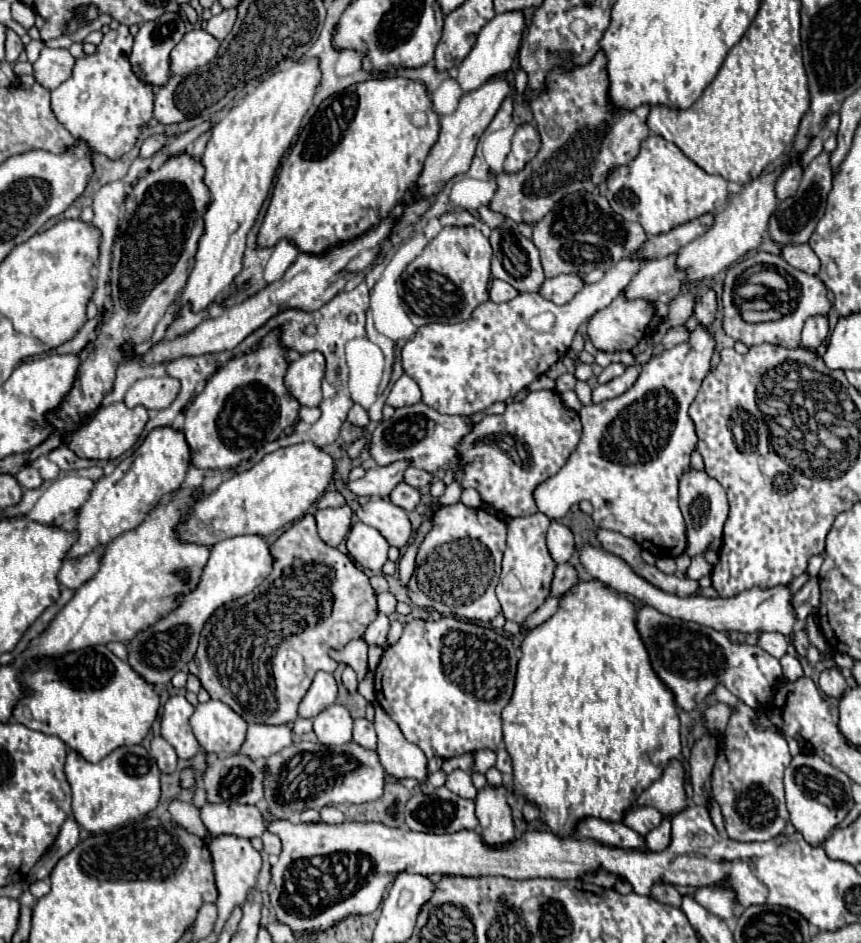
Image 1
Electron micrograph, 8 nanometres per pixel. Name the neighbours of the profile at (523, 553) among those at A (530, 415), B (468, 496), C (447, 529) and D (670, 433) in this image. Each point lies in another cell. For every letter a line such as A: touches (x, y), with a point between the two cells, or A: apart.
A: touches (521, 516)
B: apart
C: touches (500, 567)
D: touches (545, 515)

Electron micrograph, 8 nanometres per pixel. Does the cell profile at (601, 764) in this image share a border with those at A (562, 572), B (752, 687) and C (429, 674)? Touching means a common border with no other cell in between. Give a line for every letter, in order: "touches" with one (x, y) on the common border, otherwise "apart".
A: touches (569, 587)
B: touches (651, 663)
C: touches (509, 699)

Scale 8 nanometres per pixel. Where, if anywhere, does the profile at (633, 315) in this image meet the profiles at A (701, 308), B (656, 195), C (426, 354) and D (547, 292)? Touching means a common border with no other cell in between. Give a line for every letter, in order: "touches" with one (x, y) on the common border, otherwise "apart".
A: apart
B: apart
C: touches (604, 306)
D: apart

